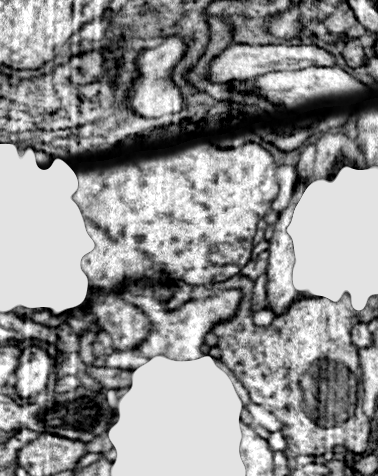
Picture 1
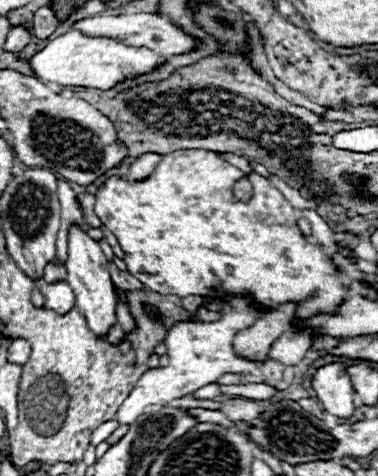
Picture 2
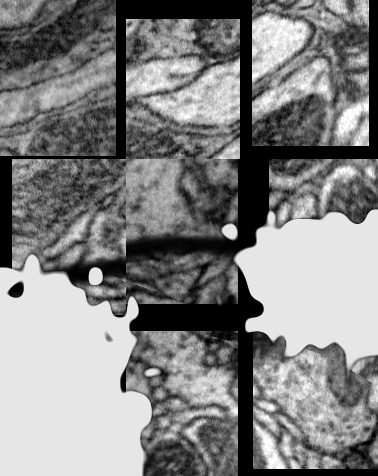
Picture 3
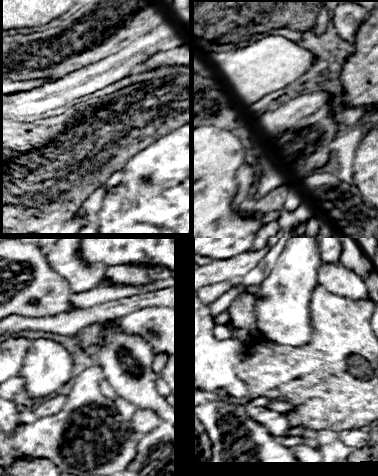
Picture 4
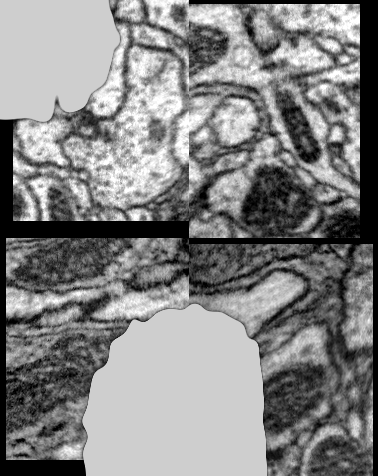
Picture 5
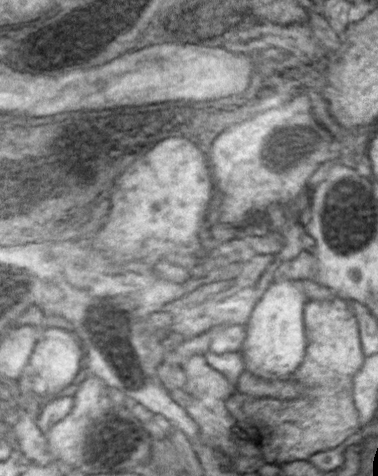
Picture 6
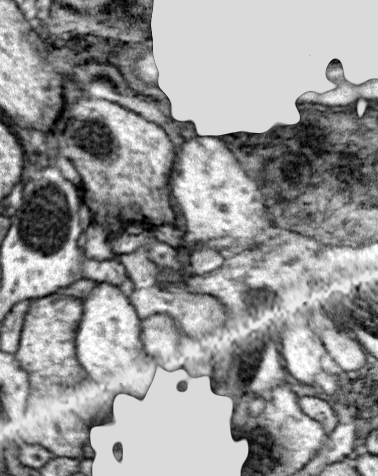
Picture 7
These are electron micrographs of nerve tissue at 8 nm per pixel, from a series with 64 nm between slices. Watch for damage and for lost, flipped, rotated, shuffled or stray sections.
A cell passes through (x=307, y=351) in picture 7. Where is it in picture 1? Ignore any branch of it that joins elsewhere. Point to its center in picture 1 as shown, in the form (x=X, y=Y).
(x=36, y=366)

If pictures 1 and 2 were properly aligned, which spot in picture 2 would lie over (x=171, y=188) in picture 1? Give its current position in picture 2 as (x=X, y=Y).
(x=199, y=218)

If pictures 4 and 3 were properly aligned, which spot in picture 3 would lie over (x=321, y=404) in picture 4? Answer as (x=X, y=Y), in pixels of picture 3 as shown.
(x=307, y=420)

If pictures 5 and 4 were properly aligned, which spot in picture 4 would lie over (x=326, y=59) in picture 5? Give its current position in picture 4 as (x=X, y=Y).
(x=157, y=281)

